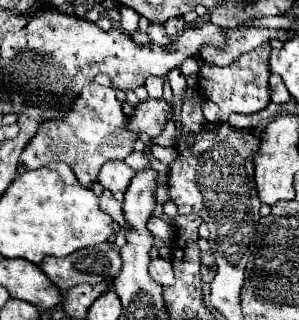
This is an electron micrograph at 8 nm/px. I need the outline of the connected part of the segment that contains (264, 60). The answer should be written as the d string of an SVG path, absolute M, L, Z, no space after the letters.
M263 44L247 54L241 54L231 66L227 68L219 68L215 64L201 64L199 70L199 92L213 100L219 106L219 118L215 124L219 122L227 122L229 114L239 112L239 114L253 114L263 110L269 104L269 88L267 88L267 80L269 80L269 52L271 46Z

